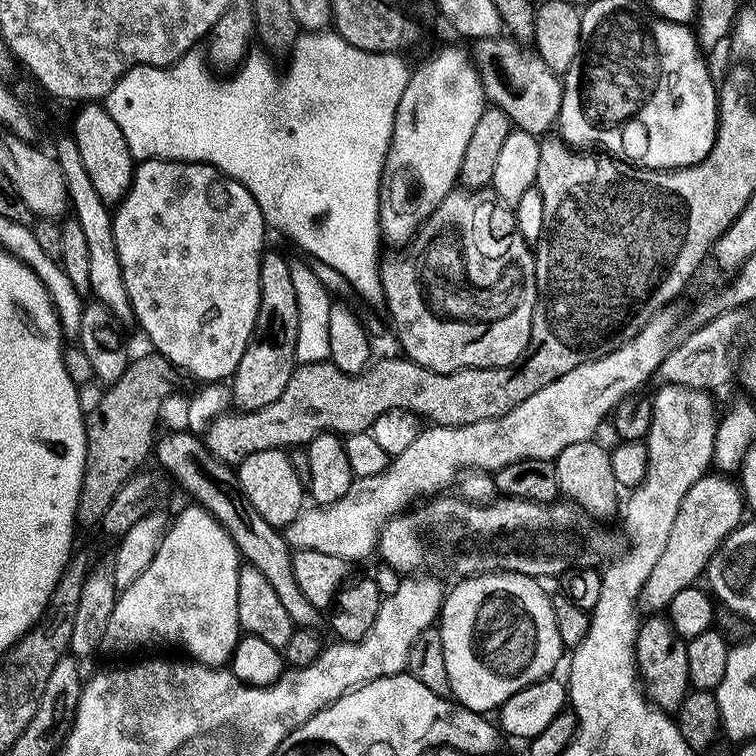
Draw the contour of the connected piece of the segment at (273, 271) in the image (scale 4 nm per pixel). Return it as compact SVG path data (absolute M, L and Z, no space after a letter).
M265 251L260 257L260 309L252 341L242 354L236 372L230 377L232 400L241 413L253 412L262 406L270 406L286 390L292 371L298 367L296 339L298 338L298 302L294 294L294 282L290 278L292 264L280 252Z

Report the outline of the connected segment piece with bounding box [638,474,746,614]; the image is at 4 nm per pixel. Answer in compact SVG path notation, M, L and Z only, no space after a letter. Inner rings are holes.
M712 475L698 478L698 482L686 490L686 498L682 498L678 506L678 518L674 518L674 526L666 538L666 550L662 550L662 556L654 562L654 570L650 570L650 576L640 590L638 608L641 613L661 613L667 609L670 598L674 598L678 590L693 587L699 576L701 579L720 543L745 519L746 501L741 485L727 475Z

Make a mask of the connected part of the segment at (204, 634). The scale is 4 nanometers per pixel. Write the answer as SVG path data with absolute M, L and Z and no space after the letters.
M201 506L191 507L182 509L176 518L174 516L170 527L159 539L159 543L156 545L156 553L149 565L146 566L145 572L139 574L137 580L129 589L119 593L113 613L110 614L107 639L110 642L112 640L112 644L116 648L140 648L143 644L150 643L157 636L160 640L169 640L170 643L177 644L180 648L185 648L189 652L187 655L193 661L209 666L224 666L231 661L232 654L236 650L236 642L242 635L240 619L238 618L238 574L242 567L242 557L239 549L236 548L235 543L231 540L230 534L227 533L227 530L219 524L207 509Z

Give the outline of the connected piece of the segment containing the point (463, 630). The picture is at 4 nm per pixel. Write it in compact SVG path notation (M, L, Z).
M486 572L463 577L447 589L440 608L438 627L442 650L446 654L446 678L450 678L450 696L456 703L475 712L495 713L511 695L551 677L560 660L562 645L554 622L552 599L535 576L521 572Z

